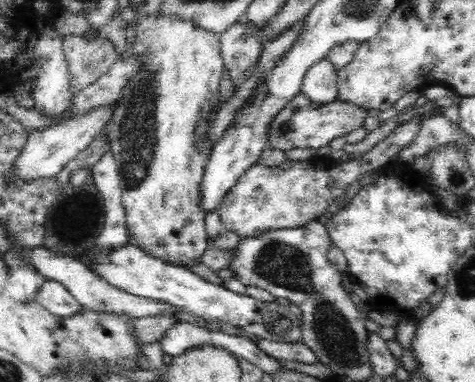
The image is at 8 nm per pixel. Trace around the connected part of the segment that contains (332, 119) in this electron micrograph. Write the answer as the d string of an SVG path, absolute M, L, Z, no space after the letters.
M299 90L288 100L287 105L280 108L263 127L265 144L267 144L267 149L283 153L295 147L318 150L320 147L329 145L335 137L341 137L347 131L362 127L365 117L366 110L353 104L337 99L329 103L317 103Z

